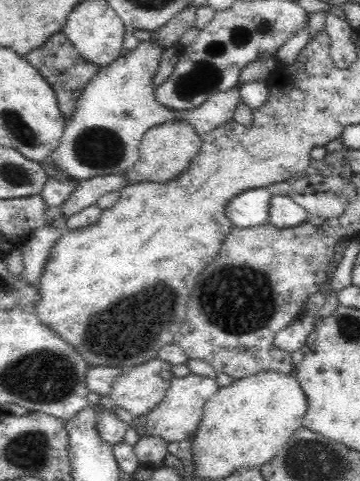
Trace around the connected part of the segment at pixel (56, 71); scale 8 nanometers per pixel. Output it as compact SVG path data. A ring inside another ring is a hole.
M62 31L51 35L49 41L41 45L38 49L31 51L25 56L25 60L33 65L33 68L41 74L45 82L48 82L53 87L61 116L66 121L73 117L77 98L81 95L81 91L85 89L85 85L88 85L89 81L101 69L98 65L89 63L81 57L71 42L69 42L69 38Z

